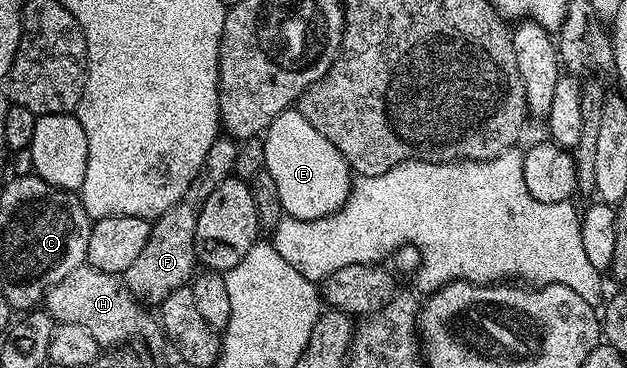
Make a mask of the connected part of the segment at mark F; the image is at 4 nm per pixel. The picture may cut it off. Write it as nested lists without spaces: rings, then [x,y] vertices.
[[[227,135],[217,137],[206,155],[200,174],[190,183],[183,199],[174,203],[170,211],[155,218],[150,239],[146,239],[146,247],[142,247],[142,255],[138,255],[138,259],[134,259],[134,263],[130,263],[130,267],[122,274],[128,290],[141,302],[152,307],[159,306],[166,295],[170,295],[170,291],[183,289],[193,280],[194,270],[198,265],[194,251],[194,231],[198,227],[198,215],[202,212],[202,203],[206,203],[206,195],[210,195],[210,191],[214,191],[214,187],[218,187],[218,183],[222,183],[222,179],[233,172],[237,146],[237,142]]]

